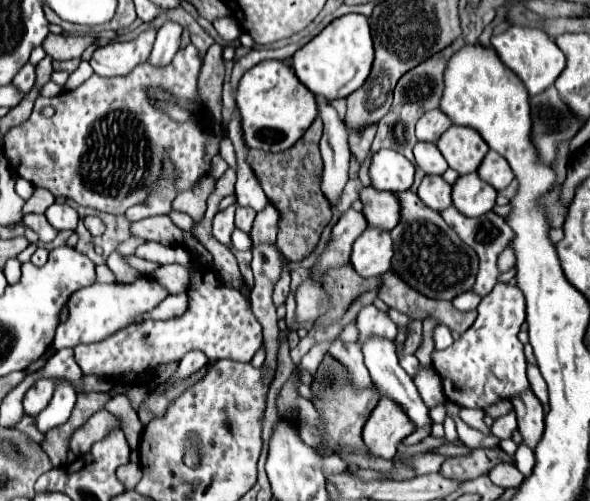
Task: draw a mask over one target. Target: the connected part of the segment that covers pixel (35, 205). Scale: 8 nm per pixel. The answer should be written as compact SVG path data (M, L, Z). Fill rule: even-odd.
M35 187L33 195L23 205L23 215L27 215L27 213L43 213L53 201L55 201L55 197L47 189Z

